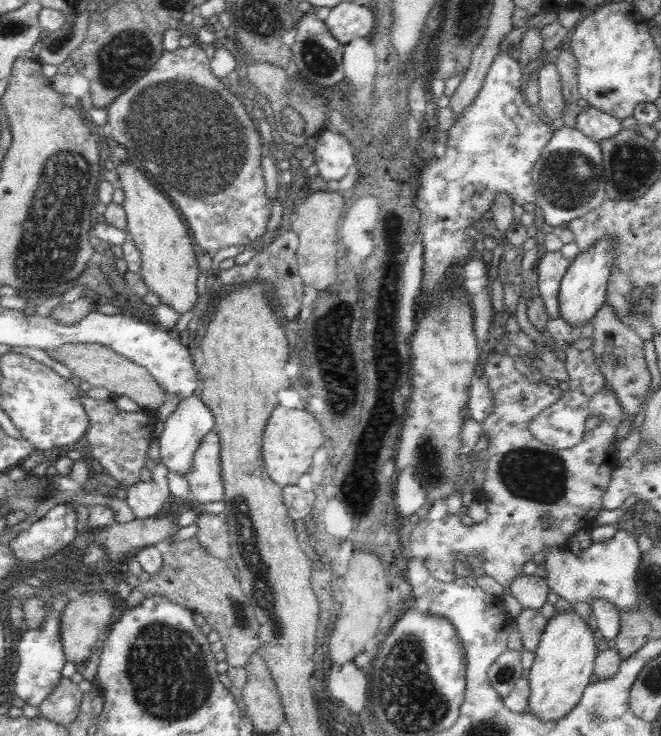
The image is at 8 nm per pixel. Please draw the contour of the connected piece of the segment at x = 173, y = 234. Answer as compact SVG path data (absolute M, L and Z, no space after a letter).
M130 160L118 164L116 169L119 185L125 194L121 204L127 214L125 230L141 255L139 274L148 291L157 294L162 304L172 307L179 315L187 314L193 310L198 300L197 282L200 271L188 228L176 212L172 200Z

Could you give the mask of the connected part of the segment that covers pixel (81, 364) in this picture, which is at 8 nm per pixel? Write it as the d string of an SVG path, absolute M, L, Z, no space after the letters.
M70 342L70 344L62 344L60 348L45 351L50 357L65 364L77 382L86 381L92 387L106 388L111 393L111 397L126 396L143 409L155 411L165 403L169 396L165 388L144 366L114 352L108 346L92 342L78 342L78 344Z

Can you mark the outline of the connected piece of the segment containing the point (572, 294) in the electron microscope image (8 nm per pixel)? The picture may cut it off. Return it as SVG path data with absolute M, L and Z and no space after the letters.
M608 238L601 239L590 251L580 253L571 260L570 267L562 278L558 294L559 318L573 329L581 328L605 306L607 283L614 263L615 243Z

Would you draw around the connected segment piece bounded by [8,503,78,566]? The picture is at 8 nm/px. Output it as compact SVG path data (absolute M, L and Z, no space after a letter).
M65 503L57 504L38 521L21 530L16 538L8 542L9 550L18 560L16 566L40 564L46 562L52 555L62 552L62 549L68 547L78 534L76 516L77 512L73 506Z

